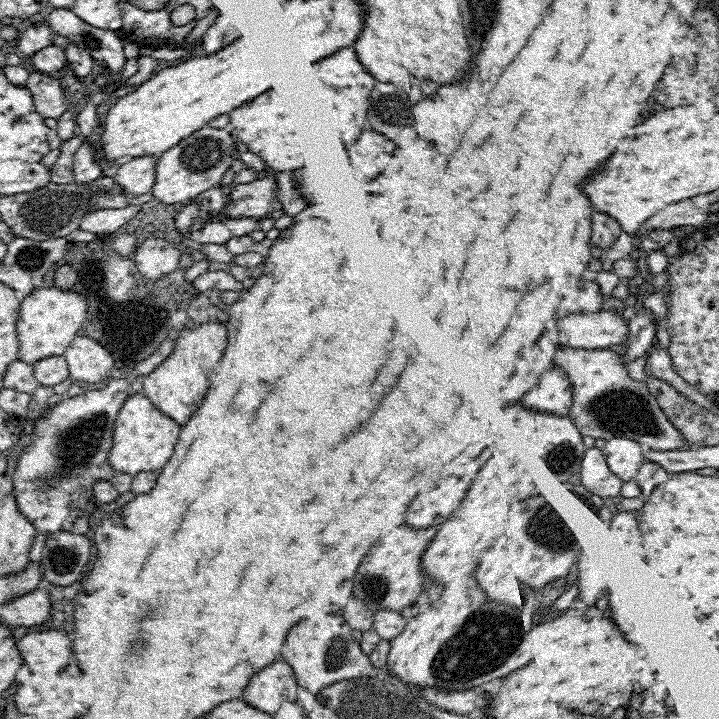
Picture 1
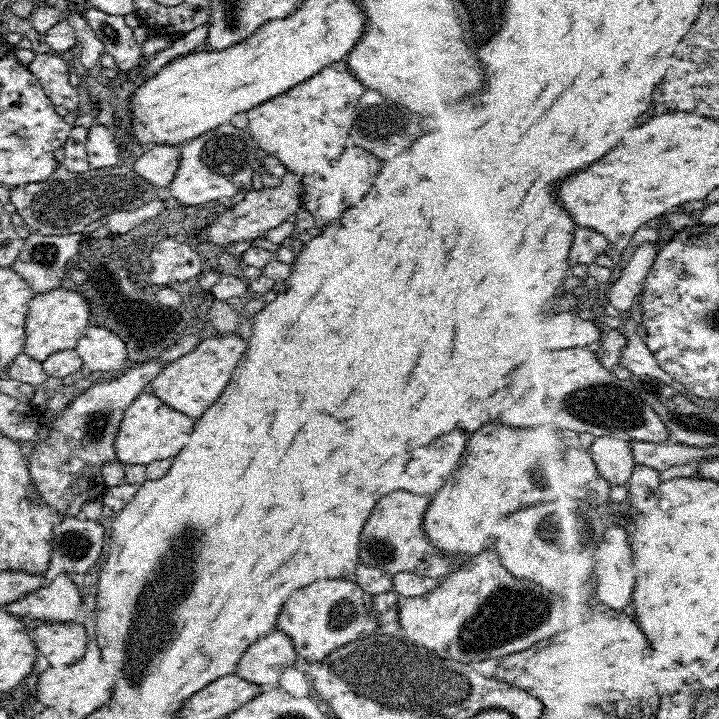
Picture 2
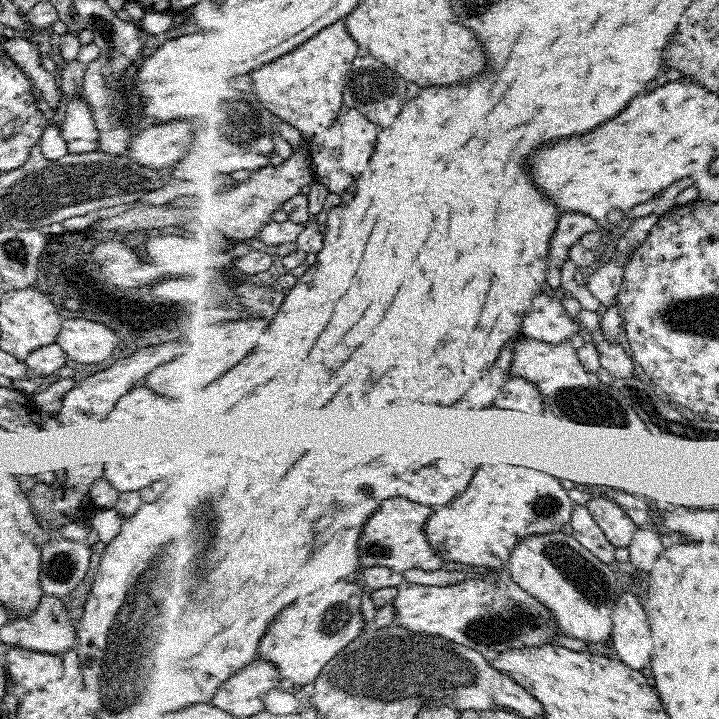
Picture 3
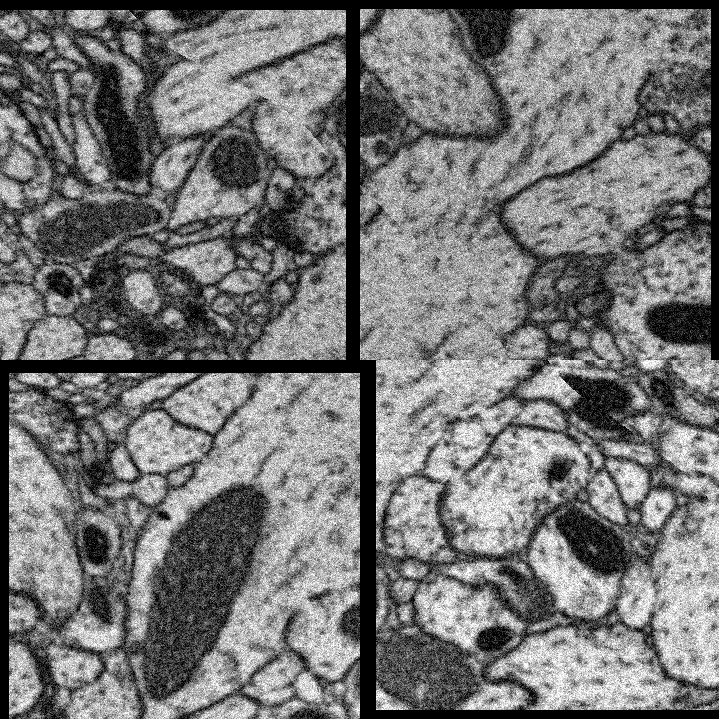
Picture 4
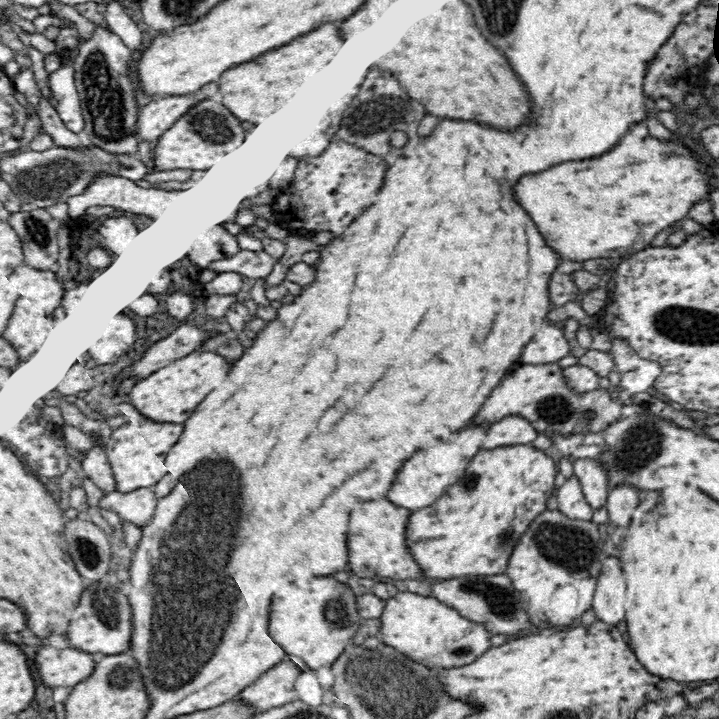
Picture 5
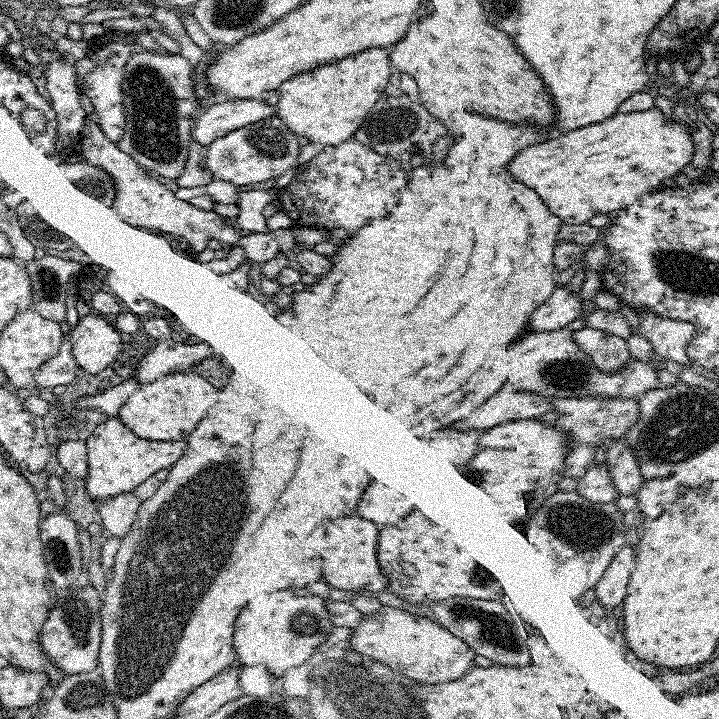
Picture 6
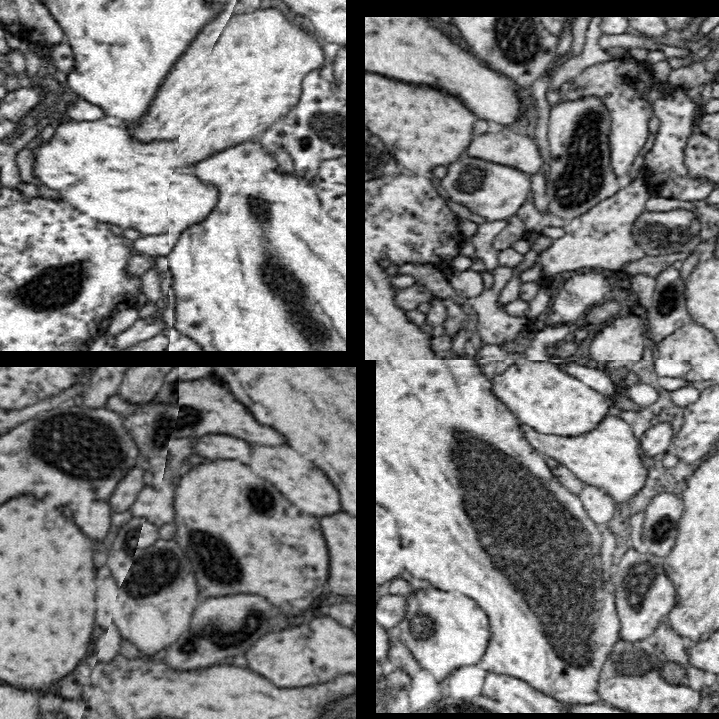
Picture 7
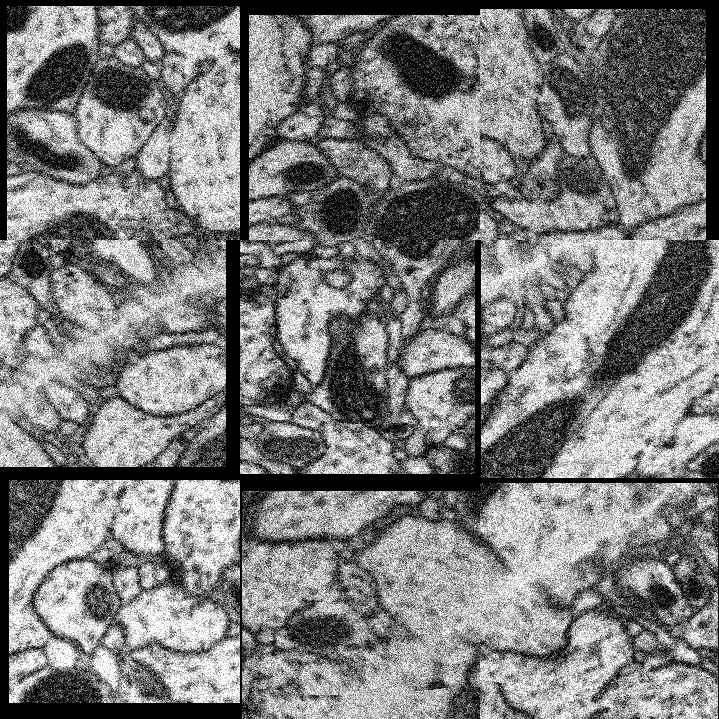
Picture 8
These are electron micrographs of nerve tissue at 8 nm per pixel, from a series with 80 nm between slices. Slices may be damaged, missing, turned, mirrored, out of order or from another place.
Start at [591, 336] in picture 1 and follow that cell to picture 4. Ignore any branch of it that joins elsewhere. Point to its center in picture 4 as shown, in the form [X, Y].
[528, 344]

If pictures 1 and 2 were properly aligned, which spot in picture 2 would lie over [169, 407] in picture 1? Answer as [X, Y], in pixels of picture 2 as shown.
[184, 399]

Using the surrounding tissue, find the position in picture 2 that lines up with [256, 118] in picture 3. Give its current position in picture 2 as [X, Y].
[247, 151]

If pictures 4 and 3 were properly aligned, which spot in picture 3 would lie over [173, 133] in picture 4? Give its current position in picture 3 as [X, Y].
[173, 104]

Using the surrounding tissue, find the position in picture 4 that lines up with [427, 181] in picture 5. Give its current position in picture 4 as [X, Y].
[400, 201]

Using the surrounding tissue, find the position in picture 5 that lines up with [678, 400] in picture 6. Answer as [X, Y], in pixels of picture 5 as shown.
[630, 424]

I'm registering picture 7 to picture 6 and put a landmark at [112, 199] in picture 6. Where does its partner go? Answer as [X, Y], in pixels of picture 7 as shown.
[628, 238]

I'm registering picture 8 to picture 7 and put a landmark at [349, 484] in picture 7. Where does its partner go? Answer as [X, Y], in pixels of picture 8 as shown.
[633, 448]

